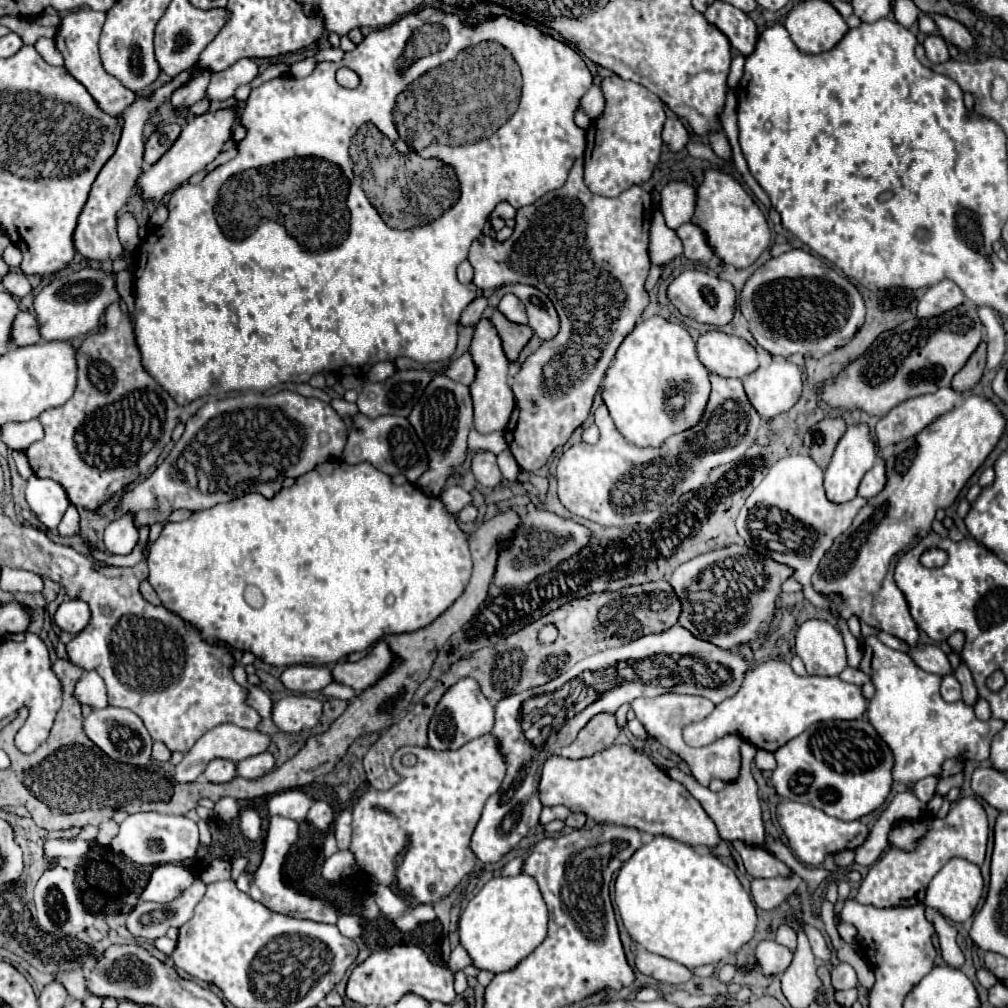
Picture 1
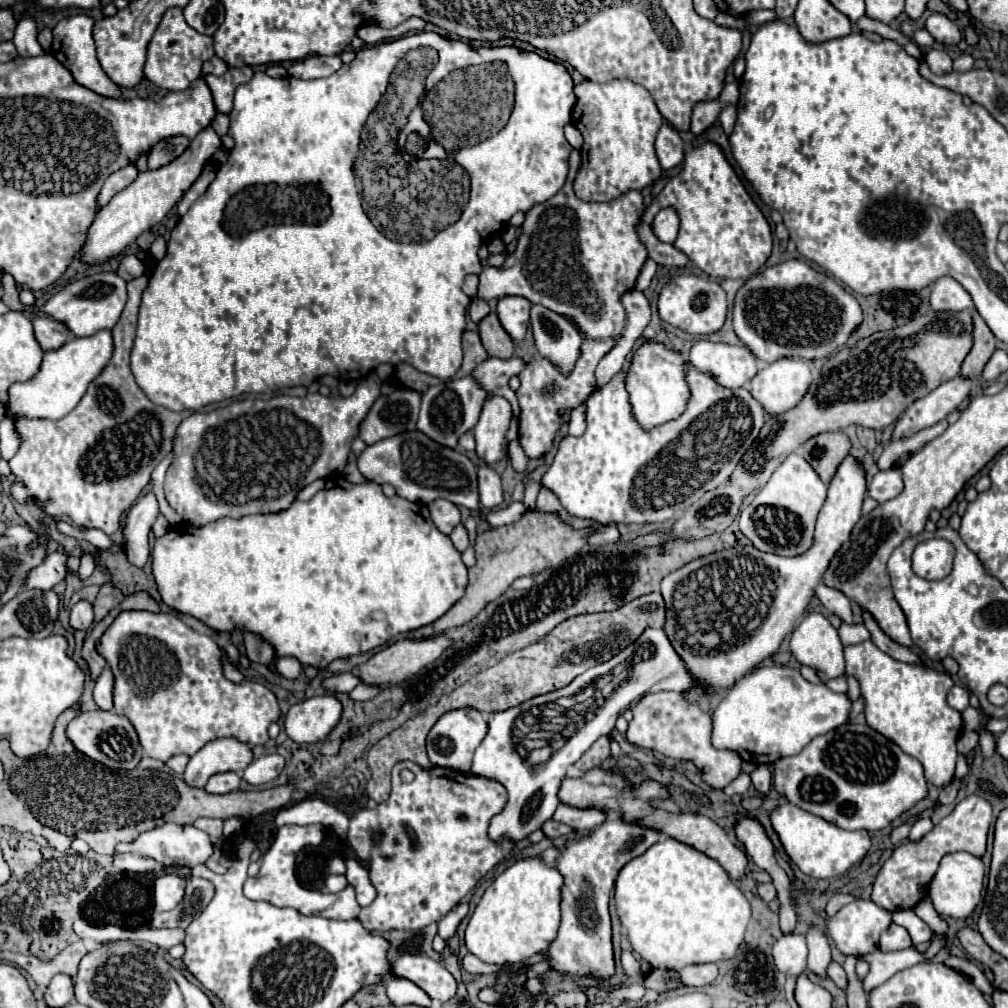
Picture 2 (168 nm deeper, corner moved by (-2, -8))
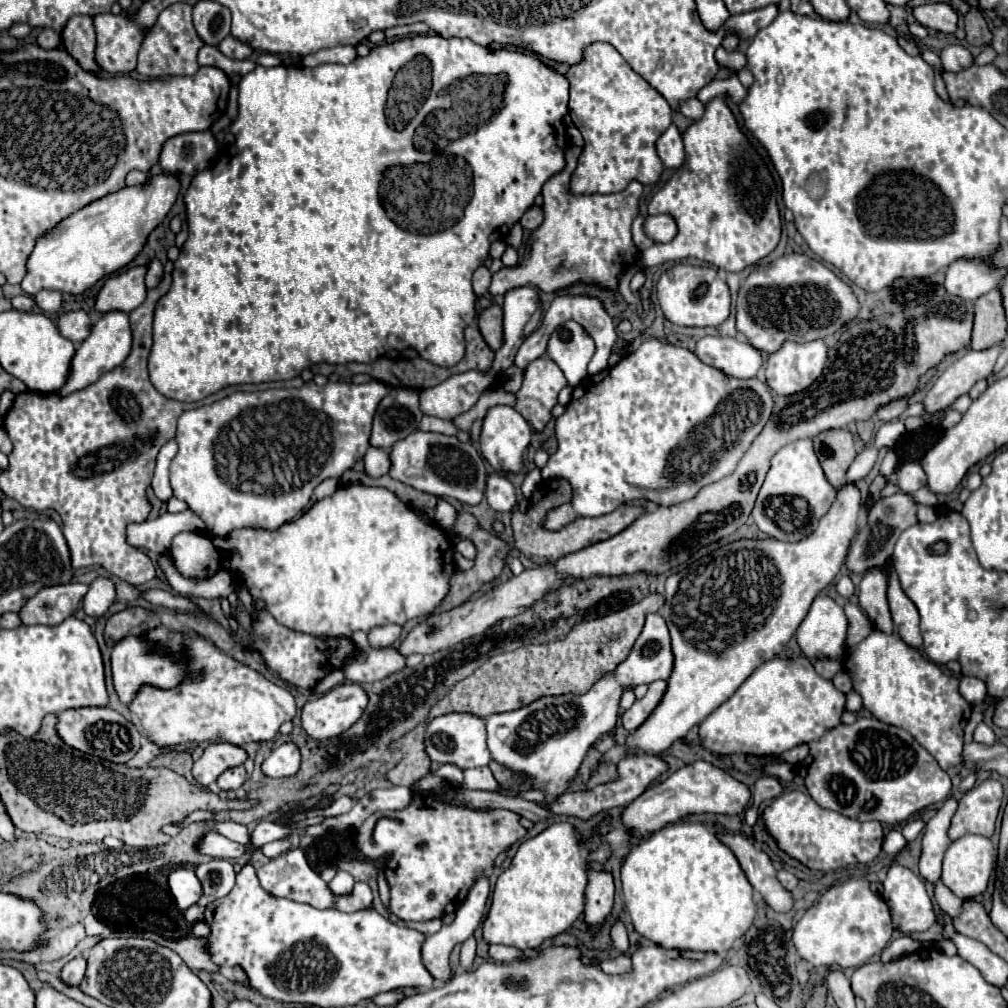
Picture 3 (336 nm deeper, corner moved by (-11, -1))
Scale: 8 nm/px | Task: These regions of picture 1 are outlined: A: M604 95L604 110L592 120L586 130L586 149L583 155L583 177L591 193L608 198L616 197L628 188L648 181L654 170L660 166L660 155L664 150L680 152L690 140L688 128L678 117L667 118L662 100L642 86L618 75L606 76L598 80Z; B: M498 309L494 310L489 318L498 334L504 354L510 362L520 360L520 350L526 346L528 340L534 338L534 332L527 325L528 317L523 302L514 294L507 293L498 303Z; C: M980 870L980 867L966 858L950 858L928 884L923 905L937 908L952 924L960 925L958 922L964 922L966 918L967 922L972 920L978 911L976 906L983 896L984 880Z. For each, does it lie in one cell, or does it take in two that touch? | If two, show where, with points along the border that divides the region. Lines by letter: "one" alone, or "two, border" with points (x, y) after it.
A: two, border (667, 118), (663, 122), (660, 132), (665, 149)
B: two, border (497, 310), (501, 311), (511, 321), (526, 325)
C: one

